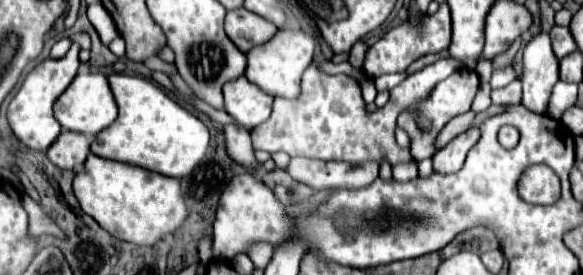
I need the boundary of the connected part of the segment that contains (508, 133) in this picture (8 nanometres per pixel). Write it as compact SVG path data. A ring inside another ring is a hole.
M505 125L499 129L499 143L505 149L513 149L519 143L519 131L511 125Z

